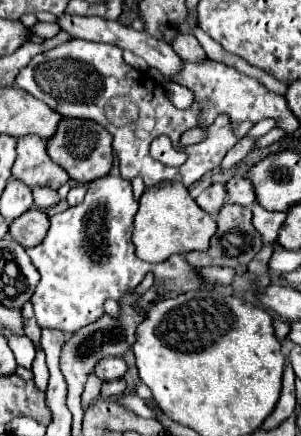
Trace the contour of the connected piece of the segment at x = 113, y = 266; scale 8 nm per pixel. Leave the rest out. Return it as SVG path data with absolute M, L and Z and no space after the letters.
M106 174L88 184L82 204L50 218L46 238L38 246L26 250L32 264L40 272L40 282L30 298L40 328L76 334L82 326L102 318L104 302L108 298L120 302L122 296L134 290L146 274L154 274L158 294L164 298L176 298L204 286L198 270L180 254L170 256L164 264L148 264L134 254L130 236L136 210L138 200L132 194L130 180Z

